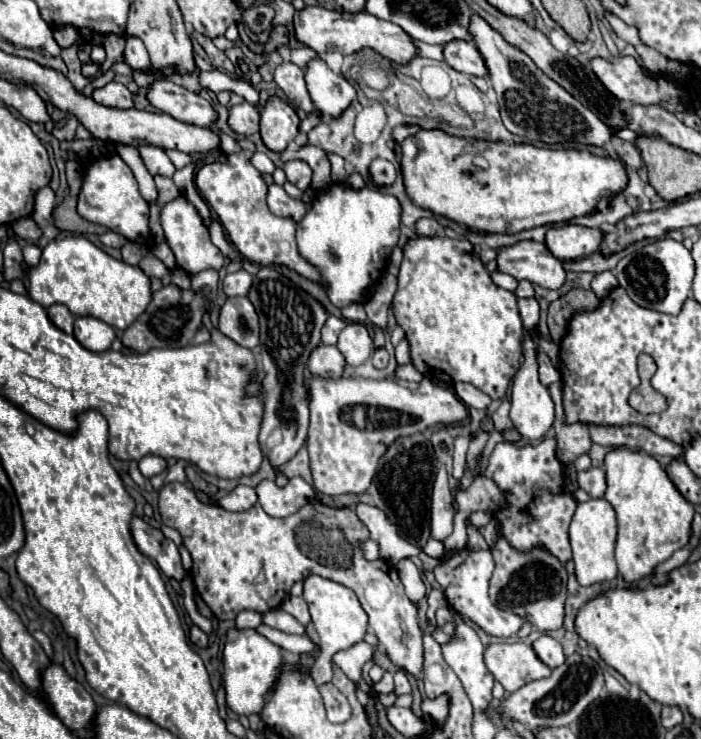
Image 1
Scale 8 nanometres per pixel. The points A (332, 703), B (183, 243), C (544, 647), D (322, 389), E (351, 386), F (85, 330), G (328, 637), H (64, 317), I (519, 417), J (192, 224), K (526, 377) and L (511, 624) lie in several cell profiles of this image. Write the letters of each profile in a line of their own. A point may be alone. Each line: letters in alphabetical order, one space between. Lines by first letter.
A
B J
C
D E
F
G
H
I K
L

